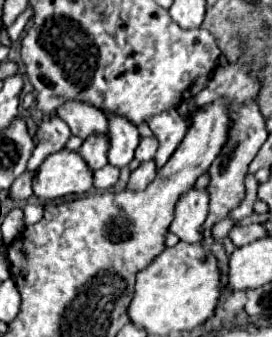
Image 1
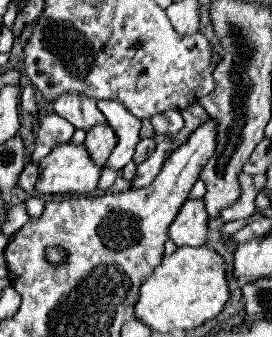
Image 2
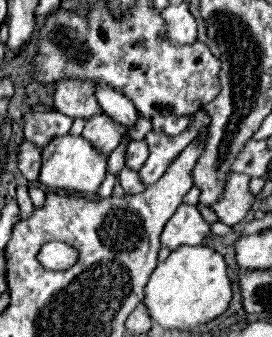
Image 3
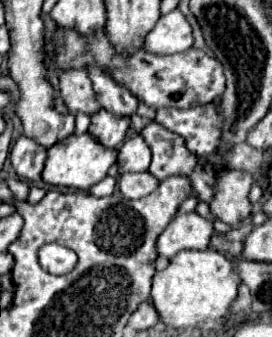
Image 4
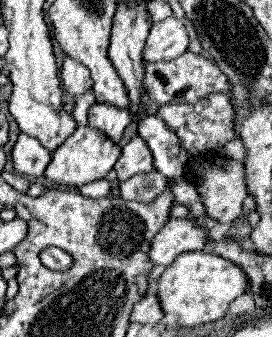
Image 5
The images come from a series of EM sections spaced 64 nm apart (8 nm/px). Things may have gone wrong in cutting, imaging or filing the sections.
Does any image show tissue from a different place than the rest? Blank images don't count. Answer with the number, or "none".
none

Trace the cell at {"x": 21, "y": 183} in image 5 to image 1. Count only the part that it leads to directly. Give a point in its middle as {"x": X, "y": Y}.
{"x": 13, "y": 226}

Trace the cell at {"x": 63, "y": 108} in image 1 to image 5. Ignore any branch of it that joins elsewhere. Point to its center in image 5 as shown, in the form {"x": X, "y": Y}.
{"x": 76, "y": 79}

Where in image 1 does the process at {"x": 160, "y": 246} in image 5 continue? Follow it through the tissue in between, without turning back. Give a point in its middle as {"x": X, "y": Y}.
{"x": 192, "y": 210}

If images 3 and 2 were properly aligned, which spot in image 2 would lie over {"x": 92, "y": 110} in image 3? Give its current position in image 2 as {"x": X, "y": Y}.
{"x": 94, "y": 114}

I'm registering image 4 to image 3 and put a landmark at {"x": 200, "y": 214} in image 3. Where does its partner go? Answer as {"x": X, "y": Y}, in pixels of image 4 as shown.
{"x": 204, "y": 216}

